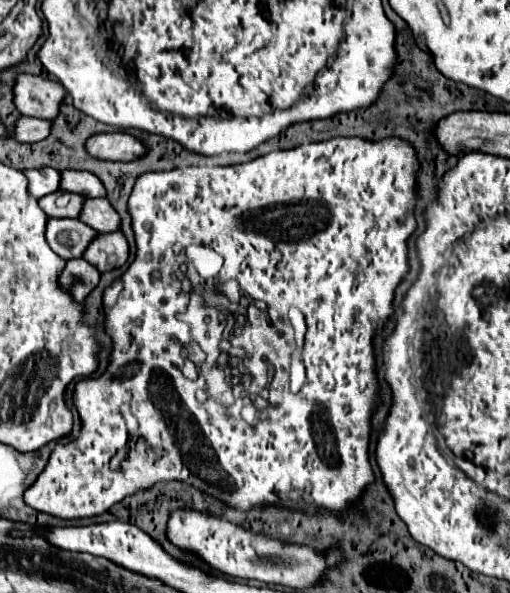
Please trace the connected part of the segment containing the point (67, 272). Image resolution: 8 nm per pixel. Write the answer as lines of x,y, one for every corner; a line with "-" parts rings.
70,259
58,275
58,285
62,291
70,291
76,303
82,303
84,297
98,285
98,279
98,269
94,269
94,265
86,259

